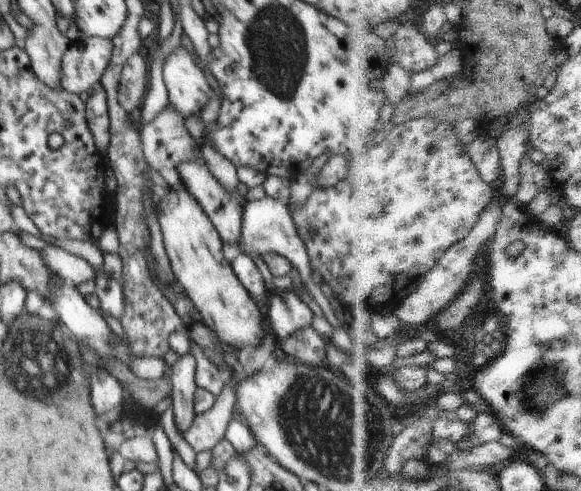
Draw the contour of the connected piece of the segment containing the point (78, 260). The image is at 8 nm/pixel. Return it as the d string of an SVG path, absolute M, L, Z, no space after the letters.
M47 244L42 259L51 272L59 274L71 285L79 286L81 282L94 280L96 277L93 266L87 260L54 244Z

